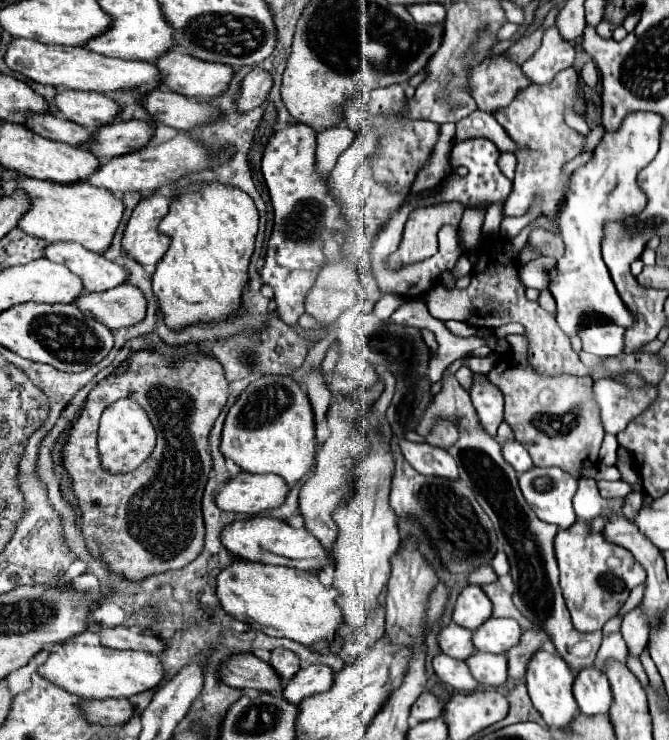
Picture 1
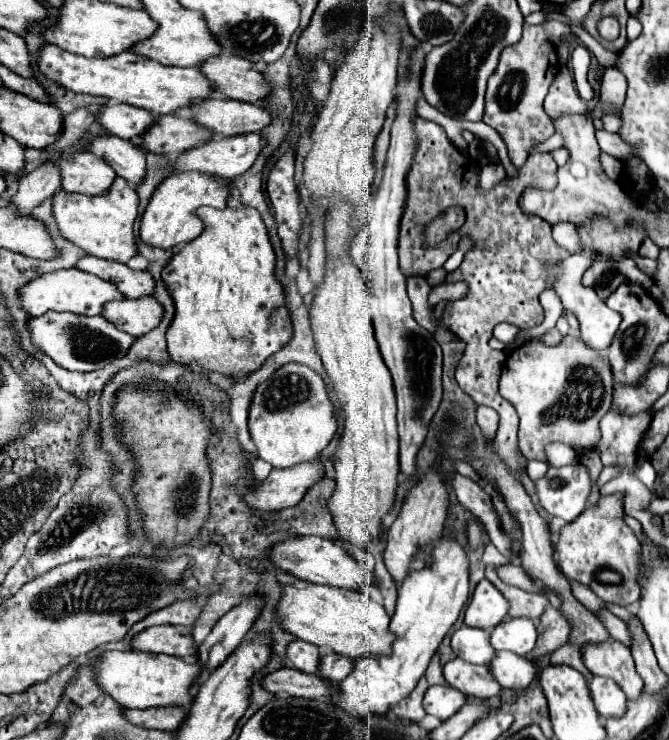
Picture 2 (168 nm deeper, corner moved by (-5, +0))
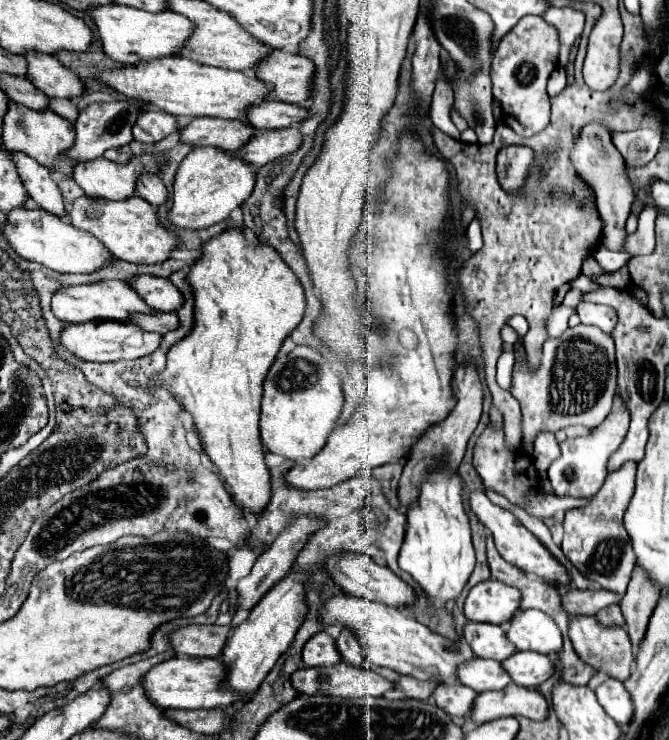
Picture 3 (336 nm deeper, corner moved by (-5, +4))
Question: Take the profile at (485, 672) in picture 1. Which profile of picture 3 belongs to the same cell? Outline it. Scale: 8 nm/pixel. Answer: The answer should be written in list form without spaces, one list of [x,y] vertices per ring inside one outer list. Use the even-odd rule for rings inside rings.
[[[516,652],[504,660],[502,666],[516,684],[526,688],[536,688],[554,674],[552,660],[536,652]]]

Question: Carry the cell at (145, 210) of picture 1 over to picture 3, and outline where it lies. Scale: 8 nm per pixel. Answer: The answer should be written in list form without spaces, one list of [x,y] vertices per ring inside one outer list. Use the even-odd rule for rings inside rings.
[[[212,146],[194,148],[178,168],[174,182],[174,204],[168,218],[178,228],[208,228],[226,220],[228,214],[252,194],[254,184],[256,172],[242,158],[236,158],[234,154]]]

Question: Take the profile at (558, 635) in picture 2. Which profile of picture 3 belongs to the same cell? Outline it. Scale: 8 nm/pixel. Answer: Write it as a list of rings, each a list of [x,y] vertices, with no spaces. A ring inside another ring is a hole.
[[[570,590],[566,592],[564,600],[562,600],[562,606],[564,610],[568,612],[568,616],[574,616],[574,614],[584,614],[584,616],[594,616],[598,610],[614,604],[614,602],[620,602],[622,594],[614,594],[614,592],[608,592],[608,590]]]

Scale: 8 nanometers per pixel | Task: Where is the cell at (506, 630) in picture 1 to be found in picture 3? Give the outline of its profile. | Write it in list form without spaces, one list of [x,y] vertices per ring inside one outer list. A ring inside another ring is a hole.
[[[520,610],[508,622],[506,634],[516,650],[534,650],[540,654],[552,654],[562,650],[562,634],[556,622],[540,610]]]

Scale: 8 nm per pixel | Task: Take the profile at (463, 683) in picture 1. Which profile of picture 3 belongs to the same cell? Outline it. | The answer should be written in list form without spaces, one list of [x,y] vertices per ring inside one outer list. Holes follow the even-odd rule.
[[[474,658],[472,662],[460,666],[458,680],[476,692],[486,692],[486,690],[502,690],[504,686],[510,684],[512,678],[508,676],[508,672],[502,668],[500,662]]]

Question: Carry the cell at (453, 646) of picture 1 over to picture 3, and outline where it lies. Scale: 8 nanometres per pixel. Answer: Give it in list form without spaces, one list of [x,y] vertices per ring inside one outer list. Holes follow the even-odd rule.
[[[468,622],[464,626],[464,638],[472,646],[472,652],[478,658],[492,658],[492,660],[502,662],[516,652],[516,648],[508,640],[502,626]]]

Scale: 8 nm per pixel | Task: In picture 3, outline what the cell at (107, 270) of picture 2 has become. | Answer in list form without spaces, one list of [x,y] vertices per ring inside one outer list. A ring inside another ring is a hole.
[[[140,276],[132,282],[132,288],[136,288],[136,292],[156,312],[178,312],[184,306],[182,292],[166,278]]]

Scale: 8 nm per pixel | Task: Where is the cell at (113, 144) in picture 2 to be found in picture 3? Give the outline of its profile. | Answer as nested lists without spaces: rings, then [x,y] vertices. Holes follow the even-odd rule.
[[[144,174],[140,178],[138,194],[140,194],[140,198],[144,198],[146,202],[150,202],[154,206],[162,206],[168,200],[168,190],[156,174]]]

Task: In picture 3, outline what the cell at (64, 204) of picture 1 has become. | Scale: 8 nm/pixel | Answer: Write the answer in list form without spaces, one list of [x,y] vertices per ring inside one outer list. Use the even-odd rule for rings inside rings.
[[[82,196],[74,202],[68,216],[72,226],[96,236],[100,242],[108,246],[108,250],[112,250],[112,254],[118,260],[124,260],[124,262],[160,264],[160,262],[166,262],[170,254],[180,246],[180,238],[158,222],[156,208],[140,196],[132,196],[122,202]]]

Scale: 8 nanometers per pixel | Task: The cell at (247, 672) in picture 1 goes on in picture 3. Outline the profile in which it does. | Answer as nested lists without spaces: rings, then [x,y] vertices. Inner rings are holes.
[[[338,662],[334,666],[320,666],[320,668],[300,668],[292,674],[292,686],[302,694],[324,694],[324,696],[342,696],[342,698],[360,698],[360,696],[382,696],[384,692],[394,688],[394,682],[386,680],[384,676],[362,668],[352,666],[346,662]]]

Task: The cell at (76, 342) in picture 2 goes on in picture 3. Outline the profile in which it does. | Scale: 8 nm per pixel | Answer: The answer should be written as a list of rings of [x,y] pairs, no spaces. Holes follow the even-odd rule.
[[[84,322],[84,324],[72,324],[62,332],[62,344],[78,358],[92,360],[92,362],[144,358],[160,346],[160,340],[162,340],[160,334],[146,332],[134,322]]]

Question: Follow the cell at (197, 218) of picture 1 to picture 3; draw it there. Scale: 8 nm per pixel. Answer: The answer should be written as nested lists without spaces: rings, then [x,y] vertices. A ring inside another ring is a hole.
[[[226,230],[222,234],[218,234],[216,238],[208,240],[204,246],[202,246],[202,258],[192,266],[190,274],[188,274],[188,282],[190,286],[194,288],[194,298],[196,298],[196,324],[194,324],[194,330],[188,338],[180,340],[178,344],[174,344],[168,352],[168,362],[166,362],[166,368],[160,372],[160,374],[154,374],[148,382],[148,392],[154,392],[156,388],[164,388],[168,390],[178,402],[180,406],[192,416],[192,422],[194,422],[194,428],[200,436],[200,442],[202,442],[202,450],[206,452],[206,456],[210,458],[212,466],[218,470],[218,474],[222,476],[222,480],[226,482],[228,486],[228,492],[232,496],[232,502],[240,508],[240,514],[242,516],[260,516],[268,502],[270,502],[270,470],[264,462],[264,446],[260,442],[260,434],[258,434],[258,414],[260,414],[260,400],[262,400],[262,384],[264,384],[264,378],[284,342],[284,338],[300,324],[300,318],[304,316],[304,290],[298,282],[298,278],[292,274],[292,270],[288,270],[288,266],[284,266],[284,262],[280,262],[280,258],[276,258],[276,254],[272,254],[272,250],[264,250],[264,246],[260,246],[260,242],[256,244],[250,244],[244,236],[242,230]]]

